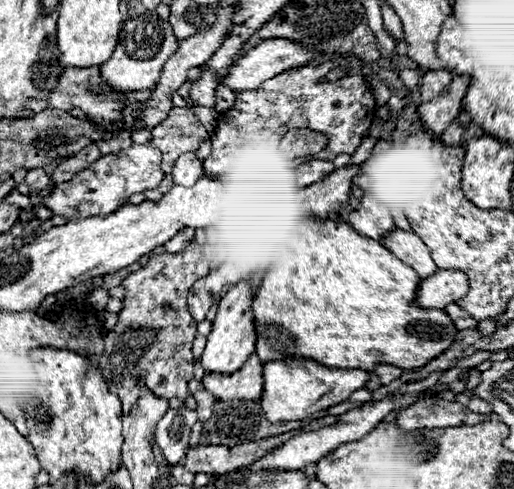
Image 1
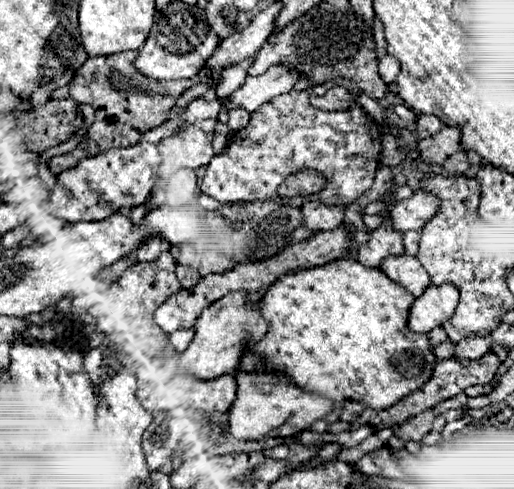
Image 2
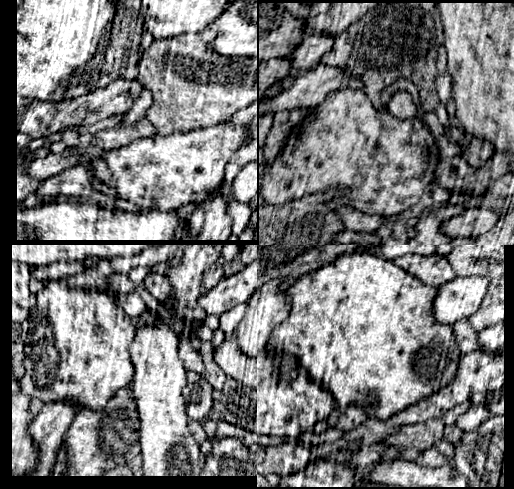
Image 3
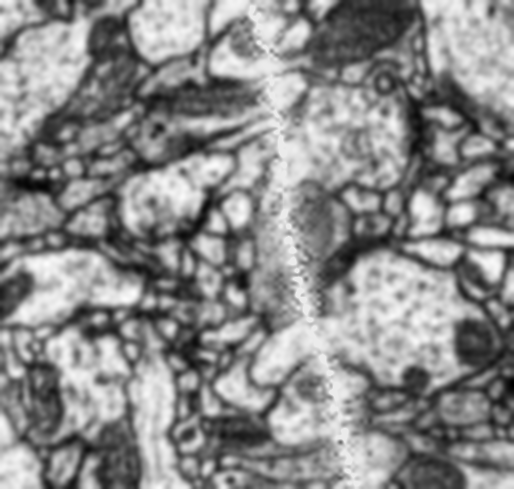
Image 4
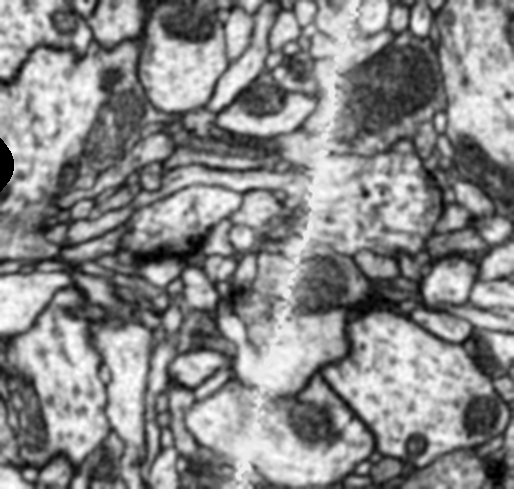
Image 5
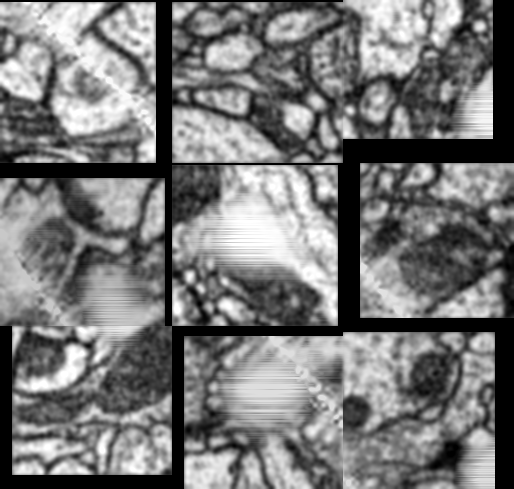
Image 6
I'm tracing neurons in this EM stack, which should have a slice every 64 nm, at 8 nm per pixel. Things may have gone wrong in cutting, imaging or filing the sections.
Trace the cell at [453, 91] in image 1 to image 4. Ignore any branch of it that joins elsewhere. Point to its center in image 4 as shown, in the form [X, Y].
[444, 151]

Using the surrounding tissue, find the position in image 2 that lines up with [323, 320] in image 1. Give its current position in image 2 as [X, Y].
[309, 344]

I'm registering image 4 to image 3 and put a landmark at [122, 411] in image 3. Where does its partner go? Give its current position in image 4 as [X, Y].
[118, 458]

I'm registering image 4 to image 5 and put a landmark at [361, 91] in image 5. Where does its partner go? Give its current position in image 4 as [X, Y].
[341, 27]

